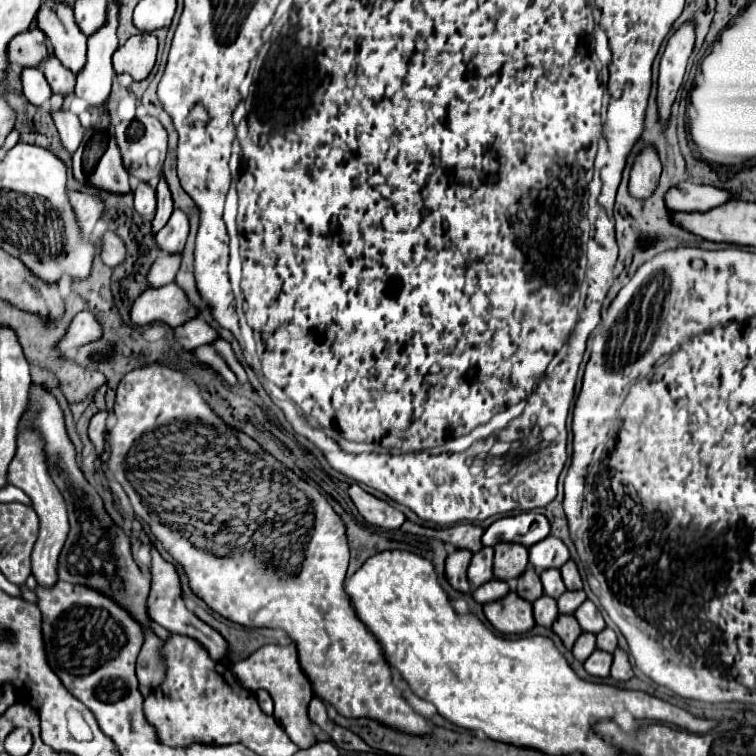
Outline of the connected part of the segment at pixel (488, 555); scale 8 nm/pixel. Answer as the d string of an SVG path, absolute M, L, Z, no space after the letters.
M483 547L479 553L473 555L471 565L467 569L467 577L473 587L479 587L493 577L493 549L491 547Z

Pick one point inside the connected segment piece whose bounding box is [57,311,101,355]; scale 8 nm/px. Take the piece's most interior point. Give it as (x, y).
(83, 329)

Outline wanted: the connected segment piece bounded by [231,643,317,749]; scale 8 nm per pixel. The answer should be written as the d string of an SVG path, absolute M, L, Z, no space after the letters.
M289 643L285 647L263 645L253 655L249 655L247 659L233 663L231 671L235 673L239 683L243 683L243 687L247 687L251 691L265 689L271 693L271 697L275 701L275 717L283 723L283 727L285 727L287 735L291 735L293 743L299 743L301 749L307 749L317 741L315 735L307 729L307 725L309 725L307 703L313 697L313 689L311 689L311 681L307 679L307 675L301 669L295 643Z

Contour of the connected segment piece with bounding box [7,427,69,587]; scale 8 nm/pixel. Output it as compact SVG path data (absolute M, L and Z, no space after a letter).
M23 427L19 437L17 437L17 453L13 457L13 461L9 463L9 471L7 471L7 481L19 489L23 489L31 501L33 501L33 509L39 515L41 521L41 529L39 529L39 539L33 547L33 555L31 555L31 563L33 563L33 575L37 579L39 585L43 587L51 587L57 583L57 557L63 549L63 543L67 539L67 531L69 531L69 523L67 523L67 509L65 509L65 501L59 495L59 491L55 491L55 485L51 483L51 477L47 475L45 469L45 455L43 455L43 443L39 441L39 435L29 429Z

